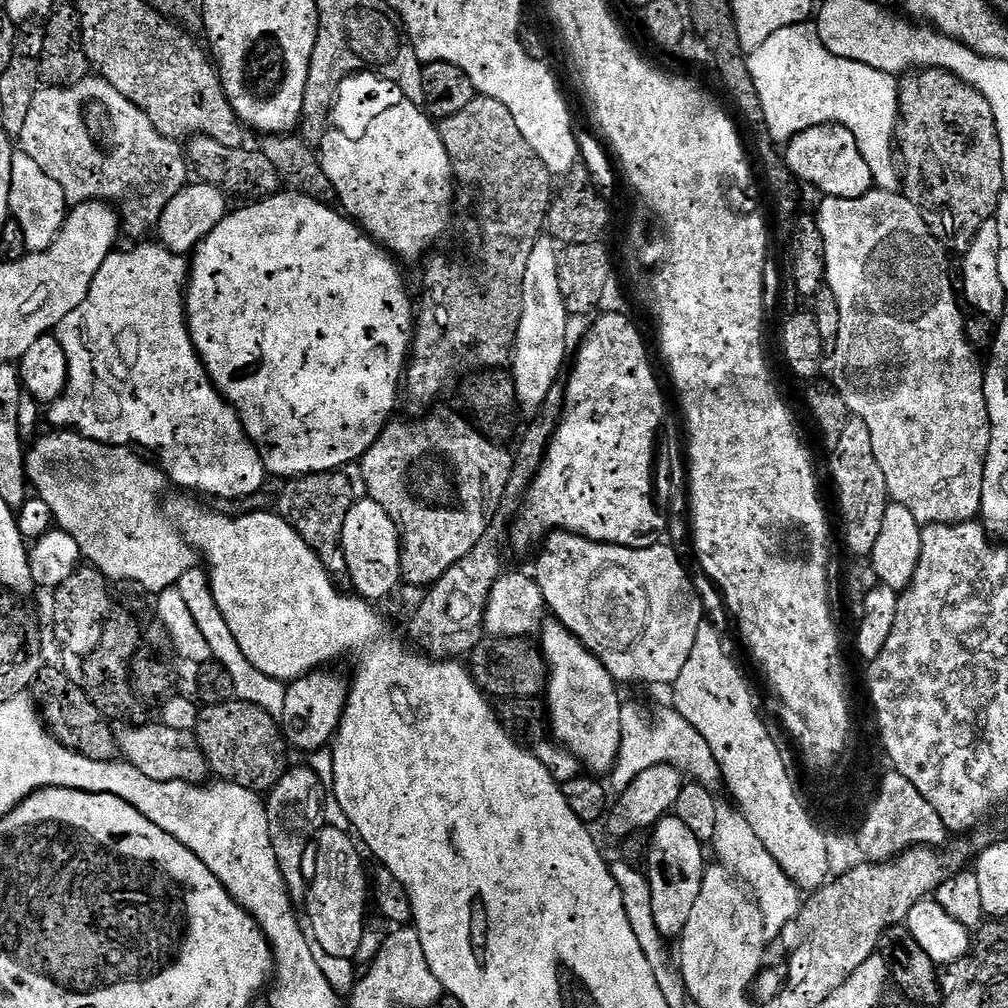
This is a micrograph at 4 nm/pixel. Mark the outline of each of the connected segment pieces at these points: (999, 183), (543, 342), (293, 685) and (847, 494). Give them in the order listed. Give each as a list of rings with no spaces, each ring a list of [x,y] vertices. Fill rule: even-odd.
[[[924,70],[919,74],[912,74],[907,77],[905,84],[901,83],[898,88],[898,97],[900,104],[900,116],[896,126],[896,143],[898,149],[898,160],[902,165],[902,196],[905,196],[914,207],[920,211],[920,216],[924,219],[924,224],[928,227],[928,232],[944,248],[949,248],[952,252],[963,254],[967,252],[969,244],[976,236],[977,232],[982,230],[982,226],[989,223],[999,213],[1002,207],[1000,195],[1004,192],[1006,178],[1002,174],[1002,152],[1000,150],[1000,139],[996,130],[996,123],[992,117],[990,106],[984,100],[984,97],[976,91],[975,87],[968,88],[963,83],[963,79],[952,75],[943,70]]]
[[[547,236],[536,240],[526,262],[526,271],[522,282],[521,320],[518,322],[515,348],[512,349],[510,377],[516,387],[516,402],[519,411],[539,413],[546,402],[546,394],[557,387],[556,378],[564,364],[564,355],[568,352],[568,323],[570,317],[562,302],[558,289],[556,242]]]
[[[317,670],[291,681],[285,690],[285,706],[278,719],[278,725],[284,731],[284,740],[292,748],[300,752],[316,752],[319,748],[327,749],[330,741],[336,735],[336,729],[340,727],[340,720],[344,717],[344,707],[348,705],[349,685],[344,684],[336,676],[331,676],[328,670]]]
[[[849,419],[831,456],[832,480],[836,483],[836,496],[840,499],[840,512],[844,515],[844,540],[854,555],[868,558],[872,555],[883,515],[890,503],[888,489],[884,486],[884,479],[870,446],[870,430],[866,430],[860,420]]]

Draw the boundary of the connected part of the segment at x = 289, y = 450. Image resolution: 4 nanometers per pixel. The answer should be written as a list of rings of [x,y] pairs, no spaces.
[[[275,194],[268,199],[263,199],[261,202],[251,203],[250,208],[240,208],[237,212],[229,211],[210,234],[206,235],[203,241],[195,248],[195,251],[190,256],[190,271],[188,274],[188,282],[186,285],[186,319],[188,321],[188,332],[192,336],[192,345],[196,348],[196,354],[199,357],[200,363],[210,381],[213,389],[217,393],[221,392],[224,395],[224,400],[230,407],[236,411],[236,416],[240,419],[240,424],[244,427],[244,432],[253,440],[255,451],[258,453],[260,459],[263,461],[265,473],[276,476],[288,476],[287,478],[303,478],[306,476],[319,476],[325,472],[335,472],[337,470],[344,470],[347,464],[355,465],[367,452],[370,446],[374,446],[374,442],[382,434],[382,430],[393,419],[394,413],[392,411],[396,408],[396,391],[401,391],[402,377],[406,372],[406,365],[408,360],[408,343],[414,337],[414,300],[408,297],[408,288],[404,285],[404,276],[400,273],[401,265],[387,251],[381,250],[379,247],[372,246],[368,252],[368,264],[347,244],[344,240],[339,240],[338,237],[332,233],[332,228],[319,216],[316,212],[311,212],[308,209],[307,199],[301,198],[295,194]]]

